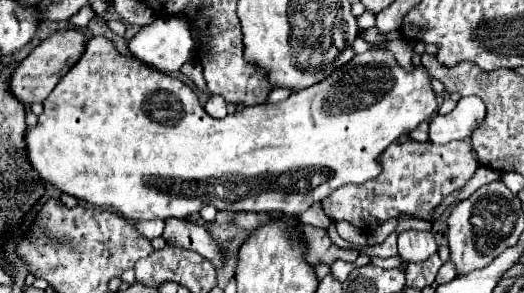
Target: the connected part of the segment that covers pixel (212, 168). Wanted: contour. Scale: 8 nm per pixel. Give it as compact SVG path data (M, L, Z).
M93 37L87 43L87 49L79 63L59 81L59 85L51 91L51 95L45 99L43 115L39 115L39 125L35 129L27 129L25 141L27 141L27 153L29 161L35 167L35 171L41 175L41 179L57 189L61 189L67 195L73 195L77 199L85 199L89 205L97 207L113 207L123 217L131 221L141 219L185 219L195 211L201 211L205 205L213 205L217 211L231 211L231 213L247 213L247 211L267 211L267 213L281 213L289 217L297 217L299 213L307 211L313 203L321 203L327 195L331 195L335 189L347 183L365 183L381 173L381 163L377 157L401 135L413 131L421 121L429 119L437 111L437 97L431 89L429 73L425 67L415 67L411 73L403 71L395 57L389 51L365 51L361 55L355 55L349 63L343 67L337 67L333 75L323 79L317 85L311 85L299 93L293 93L289 99L281 103L265 103L265 105L253 105L243 111L237 111L233 115L227 115L225 119L213 119L205 113L201 107L195 91L181 83L175 77L163 75L159 71L153 71L147 65L141 65L139 61L131 57L123 57L109 39L105 37Z

